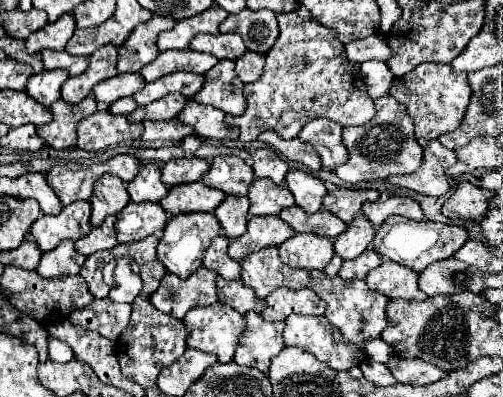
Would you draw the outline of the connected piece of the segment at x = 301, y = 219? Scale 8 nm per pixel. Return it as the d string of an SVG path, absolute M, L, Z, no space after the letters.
M292 206L292 208L284 208L278 216L286 224L290 224L296 232L312 232L312 234L318 234L318 236L336 238L346 230L346 224L338 216L328 212L326 208L322 208L314 214L306 214L298 206Z

